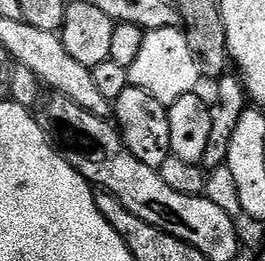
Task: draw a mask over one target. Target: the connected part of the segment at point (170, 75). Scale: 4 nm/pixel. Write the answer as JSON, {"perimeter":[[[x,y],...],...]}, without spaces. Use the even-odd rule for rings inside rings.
{"perimeter":[[[180,27],[144,32],[138,53],[131,56],[128,79],[131,86],[146,89],[150,97],[169,105],[175,105],[183,95],[190,94],[199,83],[202,83],[202,76],[194,53],[190,53],[187,34]]]}

